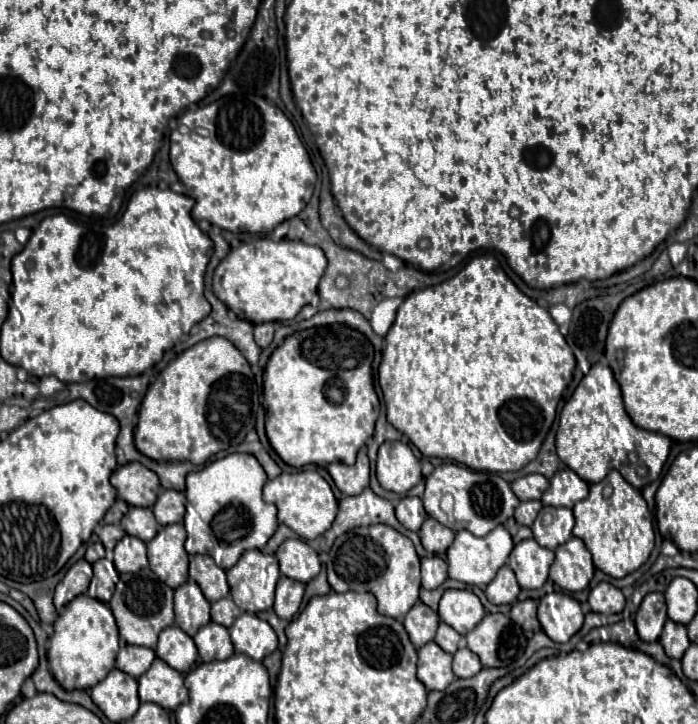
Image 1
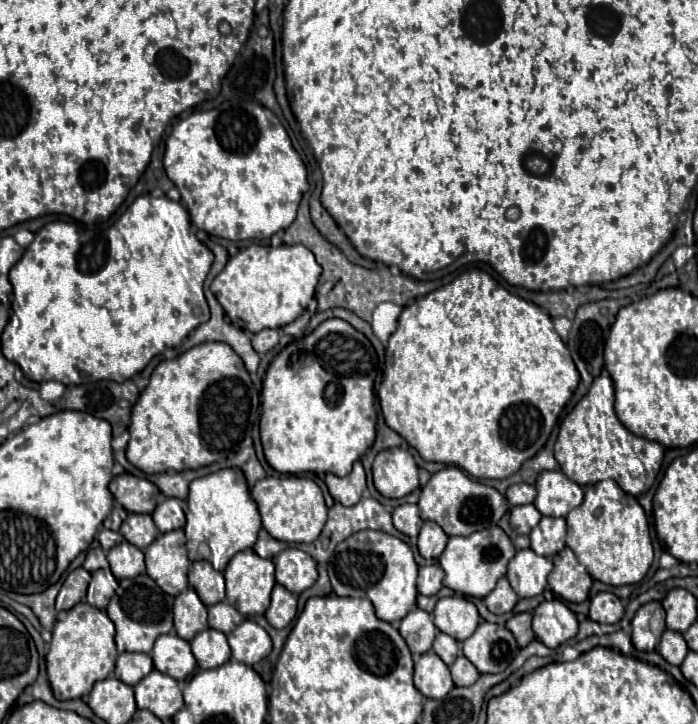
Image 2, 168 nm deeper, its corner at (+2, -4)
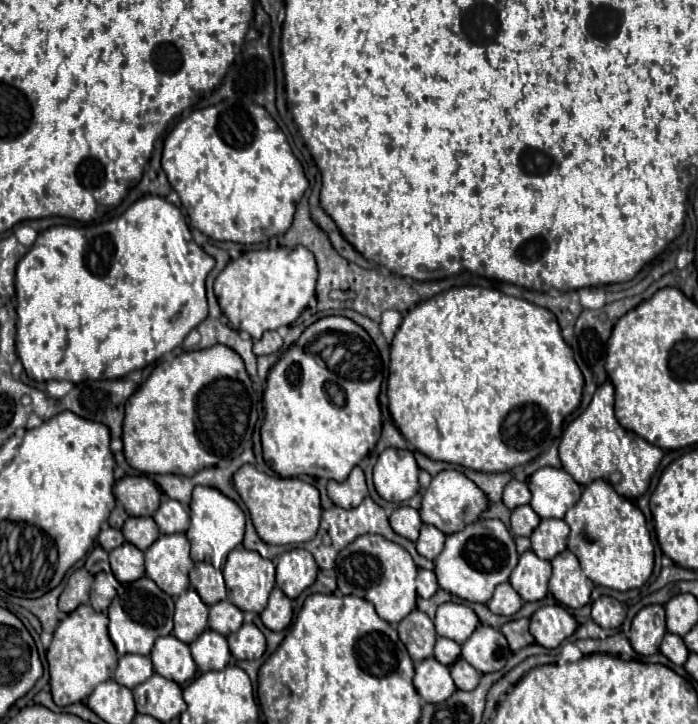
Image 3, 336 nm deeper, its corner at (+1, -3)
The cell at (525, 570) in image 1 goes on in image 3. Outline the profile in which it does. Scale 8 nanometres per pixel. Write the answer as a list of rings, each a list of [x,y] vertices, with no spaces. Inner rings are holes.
[[[532,550],[524,552],[510,576],[512,588],[520,594],[524,602],[542,600],[548,594],[548,580],[552,574],[552,564],[538,558]]]

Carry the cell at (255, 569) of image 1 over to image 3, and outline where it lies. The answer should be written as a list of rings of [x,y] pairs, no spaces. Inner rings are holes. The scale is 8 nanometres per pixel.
[[[236,548],[228,554],[228,562],[222,568],[228,600],[242,612],[262,612],[266,608],[270,590],[274,588],[274,564],[262,558],[258,552]]]

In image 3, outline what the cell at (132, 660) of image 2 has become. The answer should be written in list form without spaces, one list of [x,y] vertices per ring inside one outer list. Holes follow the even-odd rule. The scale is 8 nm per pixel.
[[[126,654],[126,656],[120,656],[118,660],[114,680],[126,688],[134,688],[144,680],[148,680],[152,674],[154,674],[154,666],[148,656]]]

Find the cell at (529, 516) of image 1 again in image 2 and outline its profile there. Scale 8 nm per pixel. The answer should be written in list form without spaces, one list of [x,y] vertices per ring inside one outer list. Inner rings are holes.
[[[519,505],[511,507],[511,519],[509,525],[517,535],[529,535],[531,529],[541,521],[541,513],[535,509],[535,505]]]

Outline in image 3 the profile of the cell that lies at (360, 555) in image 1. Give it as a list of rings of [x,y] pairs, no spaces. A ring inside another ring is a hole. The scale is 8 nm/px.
[[[374,534],[358,536],[358,540],[350,542],[338,554],[334,572],[338,580],[338,590],[342,594],[352,594],[372,602],[376,606],[378,616],[390,624],[398,624],[416,608],[418,568],[406,548],[386,540],[384,536],[374,536]]]

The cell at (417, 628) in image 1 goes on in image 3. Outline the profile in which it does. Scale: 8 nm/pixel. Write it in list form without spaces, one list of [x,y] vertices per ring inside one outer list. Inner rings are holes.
[[[412,610],[398,624],[398,634],[400,634],[400,640],[406,644],[408,654],[414,662],[420,662],[432,656],[434,642],[436,642],[436,630],[434,630],[434,622],[424,612]]]

